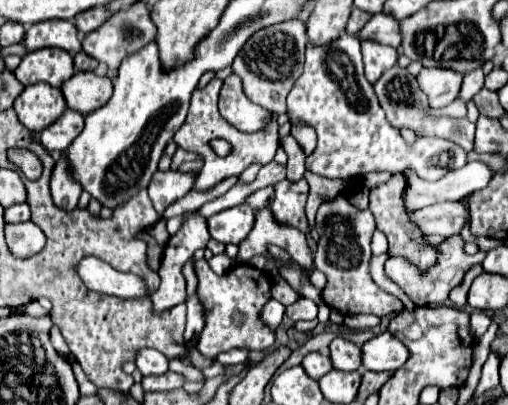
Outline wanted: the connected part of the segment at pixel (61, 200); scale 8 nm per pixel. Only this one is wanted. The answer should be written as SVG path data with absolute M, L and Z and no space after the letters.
M62 154L62 158L56 162L54 172L52 172L52 180L50 180L50 190L52 190L52 198L54 204L66 212L72 212L78 204L78 198L82 194L80 184L72 178L66 156Z

